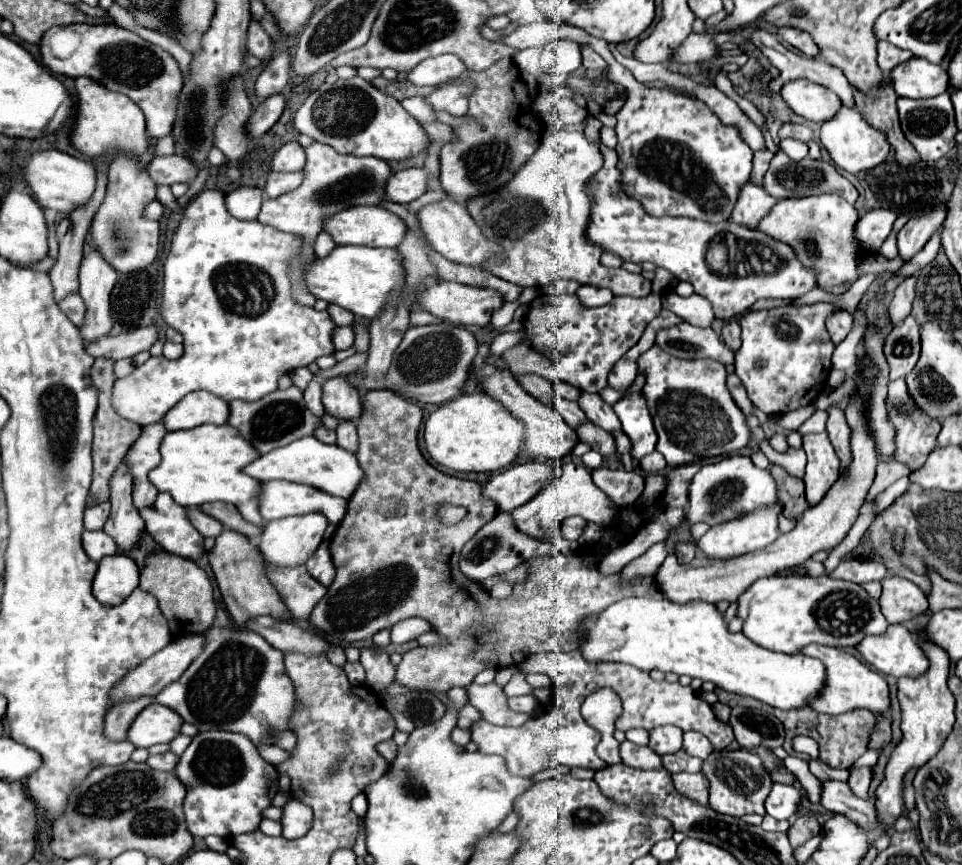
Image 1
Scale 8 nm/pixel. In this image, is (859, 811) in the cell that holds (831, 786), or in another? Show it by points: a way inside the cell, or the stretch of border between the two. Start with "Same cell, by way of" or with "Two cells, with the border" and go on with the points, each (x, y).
Same cell, by way of (837, 798), (847, 800), (861, 808)

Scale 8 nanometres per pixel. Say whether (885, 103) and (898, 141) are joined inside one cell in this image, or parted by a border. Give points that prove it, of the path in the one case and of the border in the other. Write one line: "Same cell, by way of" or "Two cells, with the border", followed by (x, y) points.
Same cell, by way of (888, 122)

